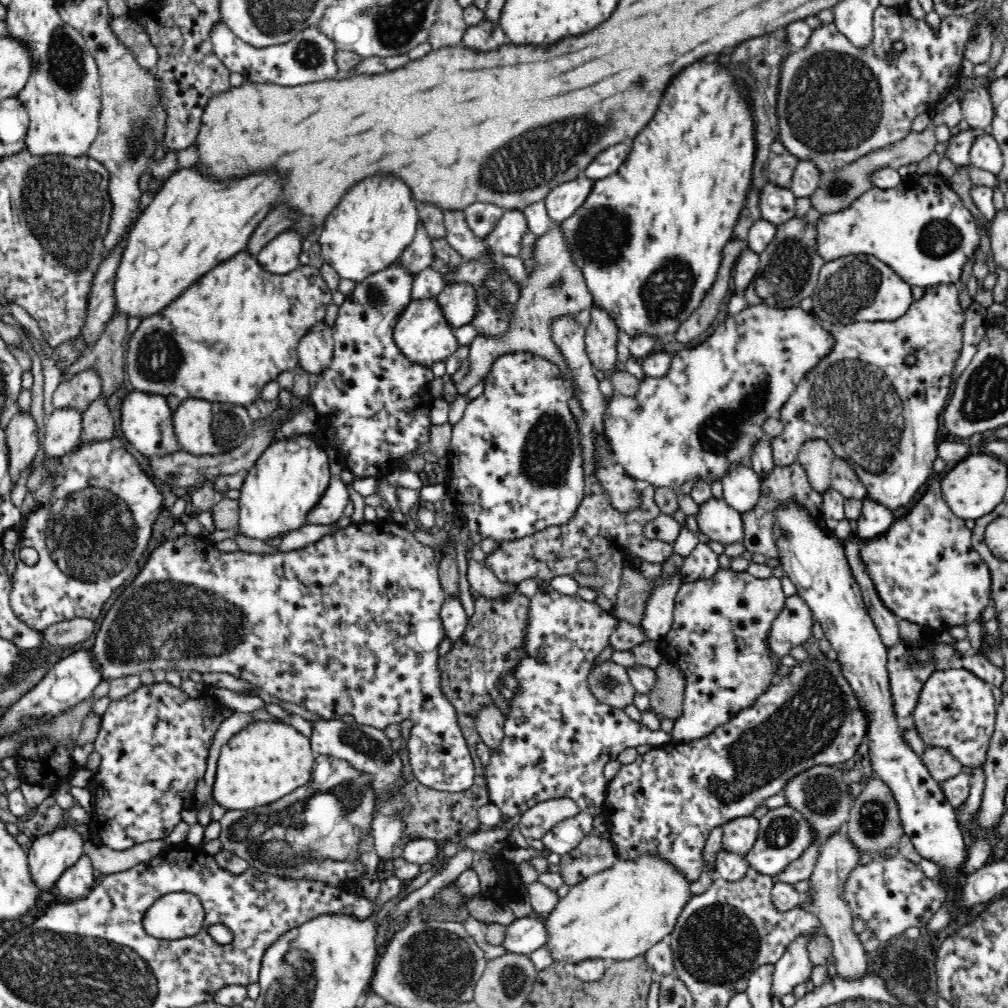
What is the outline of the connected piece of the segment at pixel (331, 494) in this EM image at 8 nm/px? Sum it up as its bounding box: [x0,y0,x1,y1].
[304,464,348,525]

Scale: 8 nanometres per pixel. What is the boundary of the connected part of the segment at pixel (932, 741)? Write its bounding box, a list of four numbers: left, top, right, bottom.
[910,668,997,768]

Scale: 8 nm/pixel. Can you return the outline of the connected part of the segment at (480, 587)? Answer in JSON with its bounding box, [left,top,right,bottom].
[466,556,516,599]

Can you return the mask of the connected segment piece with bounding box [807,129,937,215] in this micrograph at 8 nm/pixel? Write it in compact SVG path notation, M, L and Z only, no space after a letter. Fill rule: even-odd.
M926 129L923 133L912 132L906 138L897 143L874 149L872 152L858 157L856 160L832 170L820 171L818 175L818 186L807 198L811 207L821 215L840 212L846 210L860 195L864 195L875 187L872 180L874 172L882 168L893 168L898 170L901 166L910 163L919 163L928 154L934 152L934 145L937 140L934 134Z

